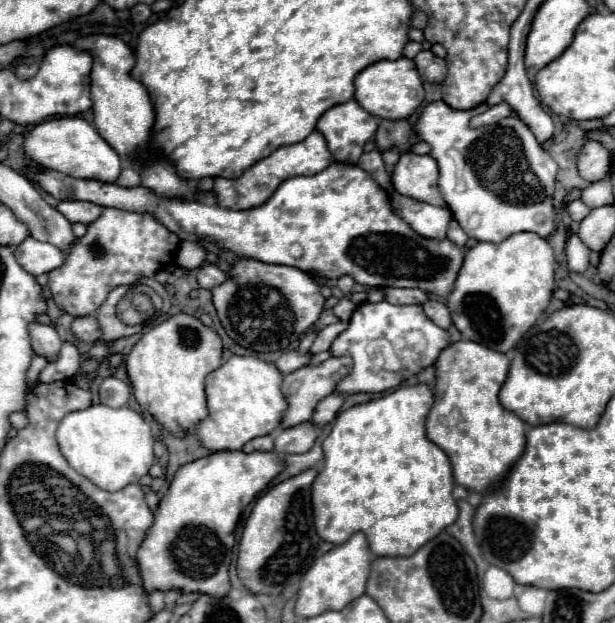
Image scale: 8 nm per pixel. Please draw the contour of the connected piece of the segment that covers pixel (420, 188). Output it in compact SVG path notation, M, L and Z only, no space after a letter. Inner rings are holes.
M402 153L392 173L392 185L406 197L446 207L438 189L438 163L430 155Z

